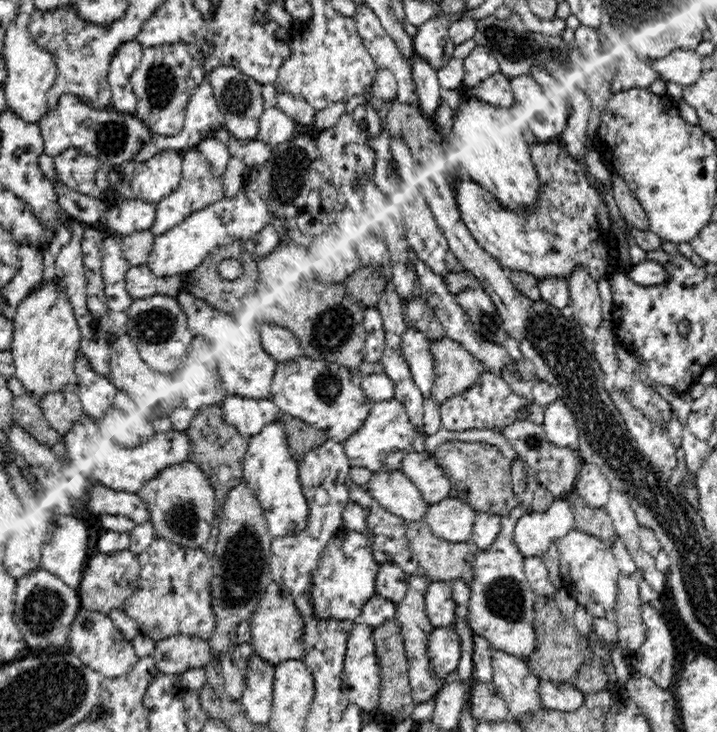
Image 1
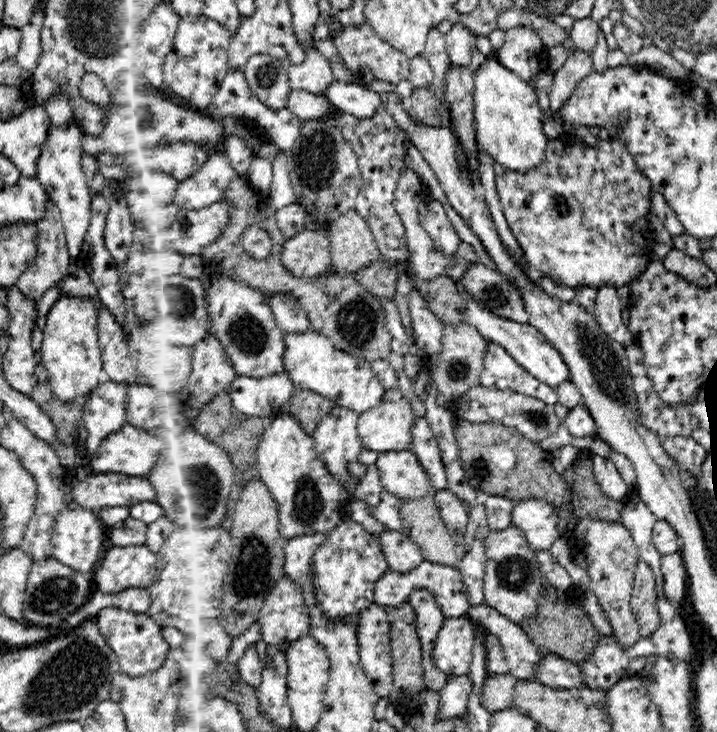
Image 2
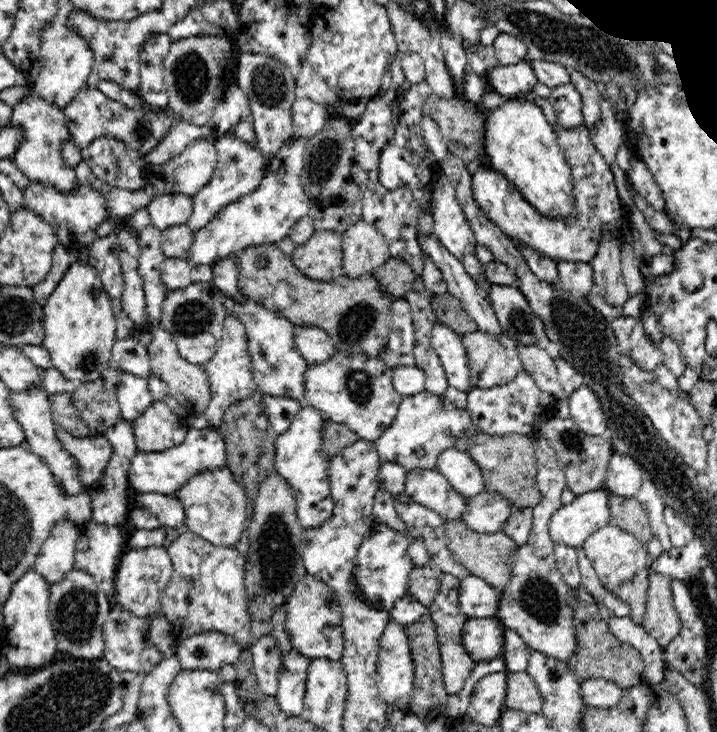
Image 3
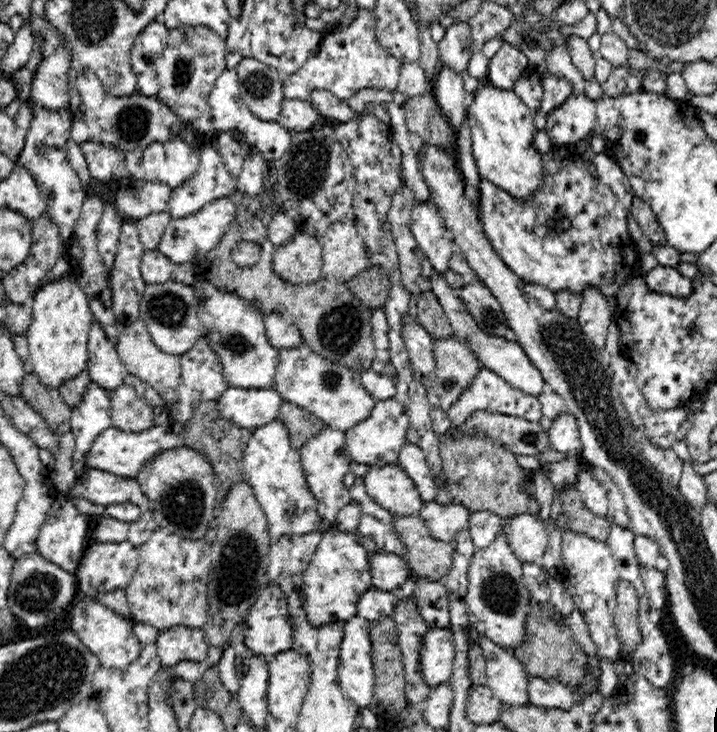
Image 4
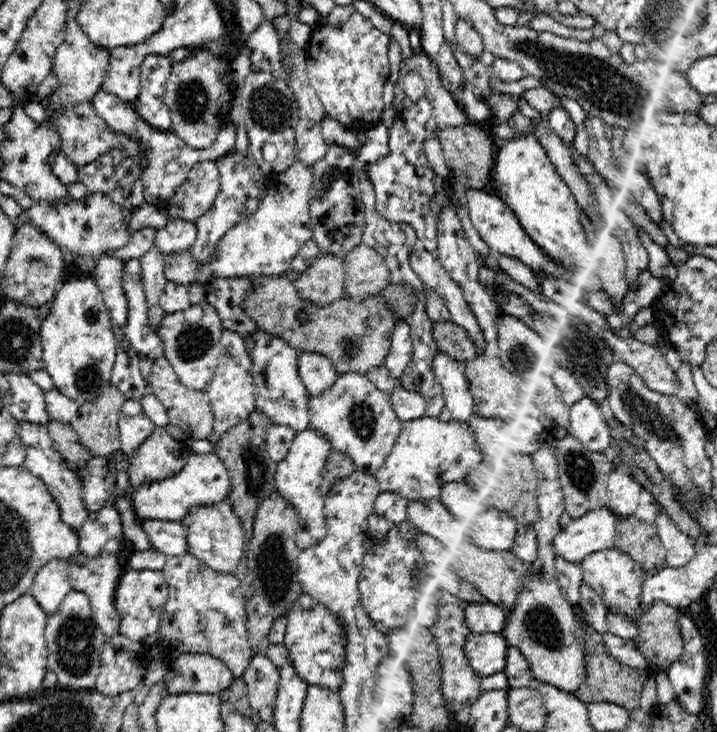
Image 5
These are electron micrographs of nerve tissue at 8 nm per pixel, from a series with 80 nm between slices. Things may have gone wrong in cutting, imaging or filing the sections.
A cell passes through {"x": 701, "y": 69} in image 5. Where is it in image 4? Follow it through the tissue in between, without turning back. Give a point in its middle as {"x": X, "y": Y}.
{"x": 701, "y": 78}

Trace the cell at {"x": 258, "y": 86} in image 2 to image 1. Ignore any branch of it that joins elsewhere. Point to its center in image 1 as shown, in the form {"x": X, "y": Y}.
{"x": 239, "y": 96}

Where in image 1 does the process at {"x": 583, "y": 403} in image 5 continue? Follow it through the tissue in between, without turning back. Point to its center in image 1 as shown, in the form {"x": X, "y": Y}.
{"x": 558, "y": 421}

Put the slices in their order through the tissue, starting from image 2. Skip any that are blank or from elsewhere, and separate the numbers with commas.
2, 4, 1, 3, 5

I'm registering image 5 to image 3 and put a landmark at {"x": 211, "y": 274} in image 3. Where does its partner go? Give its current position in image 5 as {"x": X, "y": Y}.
{"x": 213, "y": 299}

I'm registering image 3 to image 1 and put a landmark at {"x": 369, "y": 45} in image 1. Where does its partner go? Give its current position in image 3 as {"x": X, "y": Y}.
{"x": 402, "y": 35}

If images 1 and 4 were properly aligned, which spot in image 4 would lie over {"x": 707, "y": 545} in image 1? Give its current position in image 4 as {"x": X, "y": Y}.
{"x": 705, "y": 552}

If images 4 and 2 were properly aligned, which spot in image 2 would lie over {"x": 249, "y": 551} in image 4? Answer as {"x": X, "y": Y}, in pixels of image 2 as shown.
{"x": 265, "y": 541}

